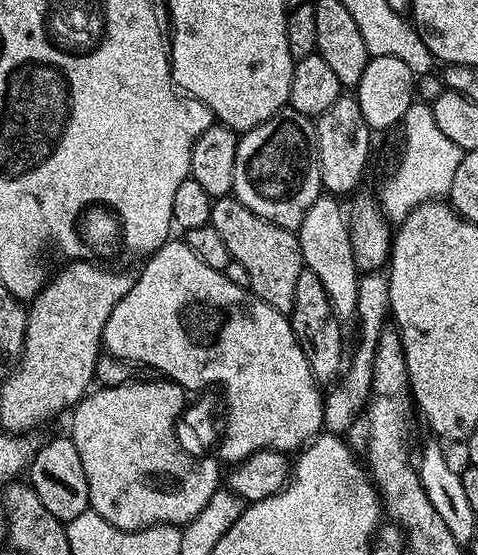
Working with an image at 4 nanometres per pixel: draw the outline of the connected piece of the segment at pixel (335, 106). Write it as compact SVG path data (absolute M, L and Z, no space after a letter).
M350 94L338 96L336 102L332 102L332 106L328 106L328 110L324 110L324 114L317 116L314 129L316 130L316 142L318 143L323 193L339 198L345 198L349 192L352 192L351 194L357 193L360 188L358 186L362 182L362 174L366 170L366 163L370 160L370 136L372 136L372 129L368 122L364 120L363 111L360 110L355 97Z

